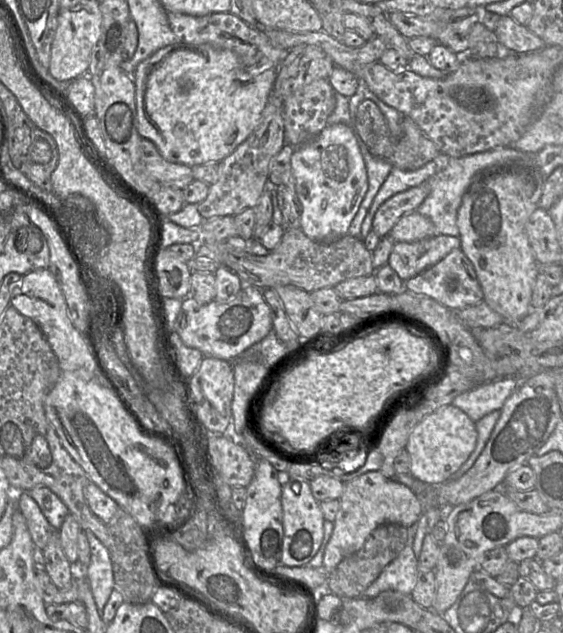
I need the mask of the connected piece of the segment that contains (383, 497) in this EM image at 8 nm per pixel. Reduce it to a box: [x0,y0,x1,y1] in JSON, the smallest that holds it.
[323,471,423,571]

